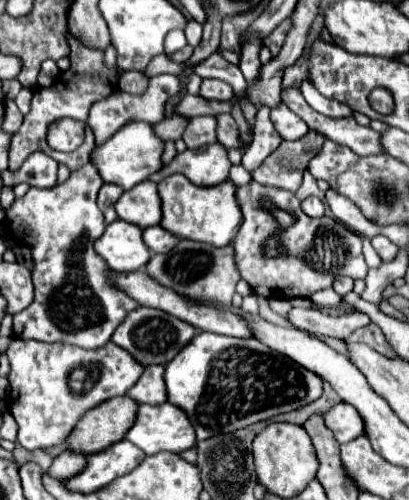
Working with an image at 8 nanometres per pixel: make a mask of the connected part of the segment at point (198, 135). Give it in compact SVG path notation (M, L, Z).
M197 116L189 120L183 140L189 150L197 150L197 148L215 144L217 142L217 120L211 116Z

